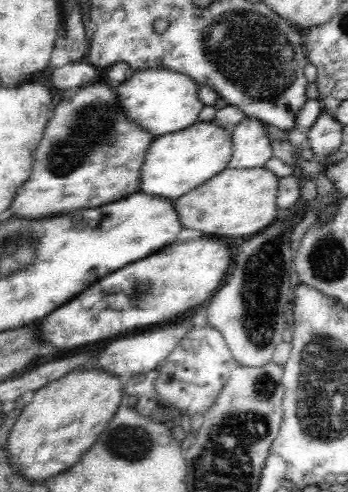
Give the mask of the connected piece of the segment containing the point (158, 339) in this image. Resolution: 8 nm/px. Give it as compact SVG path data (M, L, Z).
M186 318L177 326L165 326L159 330L139 330L129 338L118 339L99 351L99 358L93 368L101 369L127 379L133 375L142 375L153 370L172 350L191 332L195 326L193 318Z

